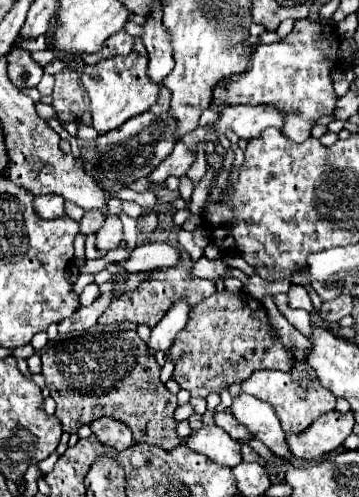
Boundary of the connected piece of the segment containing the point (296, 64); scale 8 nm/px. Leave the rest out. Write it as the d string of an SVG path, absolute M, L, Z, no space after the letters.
M297 20L295 30L285 36L277 44L259 44L251 56L249 68L243 74L227 80L223 88L215 90L213 110L221 106L257 106L257 104L273 104L287 112L283 134L301 144L311 136L313 122L319 116L329 116L335 110L335 90L331 82L331 68L335 66L335 50L339 46L339 38L335 36L329 20Z

